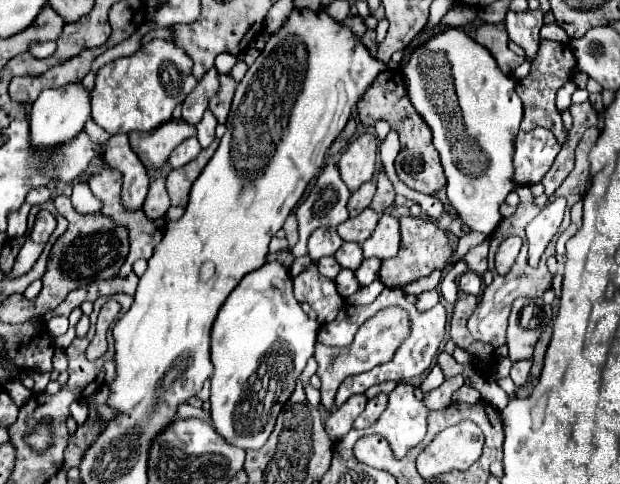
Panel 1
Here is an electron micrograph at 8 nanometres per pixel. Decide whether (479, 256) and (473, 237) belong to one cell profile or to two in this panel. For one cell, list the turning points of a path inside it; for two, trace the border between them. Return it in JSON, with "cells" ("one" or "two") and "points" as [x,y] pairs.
{"cells":"two","points":[[462,259],[471,249],[483,243],[487,237]]}

